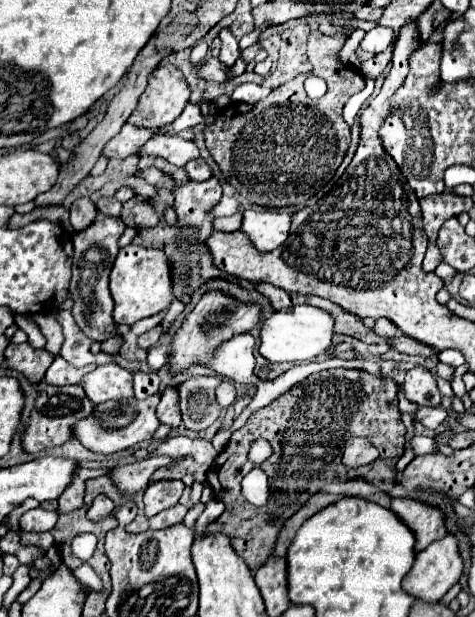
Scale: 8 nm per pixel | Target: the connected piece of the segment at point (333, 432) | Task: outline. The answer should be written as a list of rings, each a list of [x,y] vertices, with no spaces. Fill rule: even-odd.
[[[334,368],[308,376],[284,392],[280,398],[276,398],[272,404],[256,410],[246,420],[246,424],[232,434],[230,442],[216,456],[206,474],[214,498],[224,504],[224,512],[212,524],[208,524],[206,532],[228,534],[232,548],[240,558],[244,558],[250,572],[254,574],[274,552],[278,534],[286,520],[294,516],[316,490],[332,482],[332,474],[342,474],[344,480],[346,474],[342,470],[348,470],[348,478],[364,476],[384,492],[392,490],[396,480],[396,464],[404,452],[406,432],[398,412],[398,388],[400,386],[390,376],[374,376],[366,370]],[[350,436],[372,440],[380,456],[360,468],[344,466],[342,452]],[[258,438],[268,440],[272,446],[272,456],[258,466],[268,474],[272,486],[288,488],[272,488],[266,506],[254,506],[240,494],[242,476],[256,466],[248,460],[248,452],[252,442]]]

